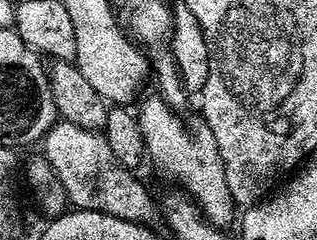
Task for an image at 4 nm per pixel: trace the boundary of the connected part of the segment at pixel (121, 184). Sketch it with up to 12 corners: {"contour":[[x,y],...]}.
{"contour":[[101,130],[41,140],[71,208],[153,224],[160,207]]}

